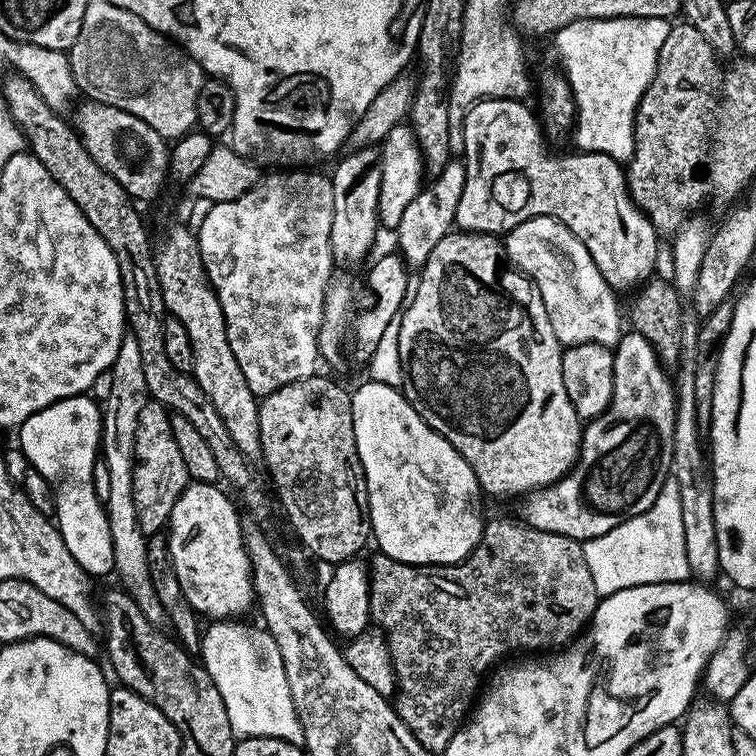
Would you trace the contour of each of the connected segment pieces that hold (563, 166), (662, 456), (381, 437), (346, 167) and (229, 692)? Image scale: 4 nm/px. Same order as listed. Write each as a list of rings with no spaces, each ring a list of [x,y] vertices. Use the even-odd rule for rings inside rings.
[[[487,99],[480,100],[472,108],[469,108],[464,118],[464,148],[462,151],[462,159],[464,169],[466,170],[466,187],[462,190],[462,199],[458,202],[458,210],[456,211],[455,227],[461,232],[486,232],[489,234],[500,234],[505,231],[504,216],[516,216],[512,218],[527,218],[529,216],[553,216],[558,222],[562,222],[571,230],[578,238],[578,242],[582,242],[582,246],[586,246],[586,250],[590,250],[590,258],[594,258],[594,266],[598,266],[598,270],[602,274],[602,278],[606,278],[606,282],[614,290],[620,288],[635,289],[637,286],[645,283],[653,275],[652,272],[656,268],[656,255],[660,252],[660,244],[656,227],[648,220],[648,215],[640,211],[638,205],[632,200],[628,194],[628,178],[625,169],[622,167],[621,161],[610,158],[606,154],[598,154],[597,152],[582,152],[572,150],[569,156],[555,156],[554,153],[548,152],[548,144],[544,141],[544,134],[541,121],[538,119],[537,113],[526,106],[527,103],[523,99],[519,100],[498,100]]]
[[[631,330],[625,331],[621,335],[619,344],[615,345],[614,355],[614,390],[610,398],[610,406],[604,411],[600,417],[591,421],[583,429],[580,438],[580,455],[576,457],[576,463],[572,469],[557,480],[555,484],[550,484],[546,488],[539,489],[527,497],[528,500],[524,504],[523,523],[529,524],[531,528],[537,528],[543,532],[553,532],[554,534],[562,534],[569,536],[571,540],[585,541],[598,538],[602,534],[606,534],[610,530],[614,530],[614,526],[618,526],[622,522],[626,522],[630,518],[634,518],[638,514],[642,514],[652,503],[654,498],[658,498],[658,490],[662,490],[662,486],[670,479],[672,470],[672,439],[674,438],[674,422],[676,421],[676,389],[673,381],[670,379],[669,373],[665,371],[660,363],[660,359],[656,357],[656,352],[652,348],[650,342],[646,342],[642,338],[642,334]]]
[[[369,379],[352,392],[354,438],[358,458],[368,487],[368,513],[372,519],[372,536],[381,553],[407,564],[457,564],[465,560],[484,537],[486,515],[480,505],[482,489],[474,470],[454,450],[442,434],[438,434],[414,410],[400,388],[391,388]]]
[[[376,146],[357,148],[349,153],[349,156],[341,155],[335,161],[336,169],[330,172],[334,190],[334,222],[330,222],[330,246],[332,259],[339,267],[341,264],[344,268],[356,268],[369,259],[368,247],[375,242],[378,233],[380,149]]]
[[[217,620],[203,629],[200,638],[199,659],[210,674],[214,686],[218,686],[218,694],[222,694],[222,702],[226,702],[226,714],[230,718],[230,726],[237,737],[275,736],[287,733],[287,720],[293,715],[292,695],[286,682],[286,670],[282,666],[282,654],[278,654],[278,646],[274,638],[263,627],[247,628],[244,622]]]

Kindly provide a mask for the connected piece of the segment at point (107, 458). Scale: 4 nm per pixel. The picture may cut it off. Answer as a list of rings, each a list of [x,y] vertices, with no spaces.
[[[131,334],[125,335],[122,346],[118,346],[118,358],[114,358],[107,380],[108,397],[102,400],[100,452],[110,473],[110,494],[102,503],[110,522],[110,542],[114,542],[114,572],[117,577],[120,575],[119,587],[127,592],[130,598],[134,598],[134,602],[138,602],[138,610],[142,610],[142,614],[146,614],[146,618],[151,624],[160,626],[165,623],[166,617],[158,602],[158,594],[154,590],[154,582],[150,578],[146,566],[148,537],[144,535],[142,526],[138,526],[138,510],[134,510],[134,438],[138,434],[138,414],[142,414],[142,406],[148,404],[150,397],[146,386],[146,377],[142,370],[142,354],[138,351],[138,342]]]

